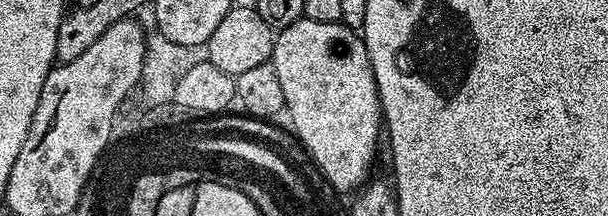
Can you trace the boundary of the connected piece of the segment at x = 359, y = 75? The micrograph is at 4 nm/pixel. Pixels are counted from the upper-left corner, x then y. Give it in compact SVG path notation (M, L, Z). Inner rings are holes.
M302 17L276 33L270 64L277 72L277 80L281 80L281 92L285 92L285 114L291 117L291 126L300 144L307 149L306 157L335 191L358 191L368 181L367 173L375 162L379 138L381 142L379 86L375 83L369 52L362 37L342 22L320 24L318 20Z

